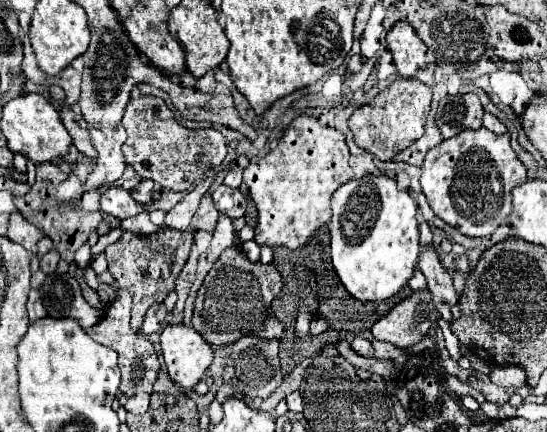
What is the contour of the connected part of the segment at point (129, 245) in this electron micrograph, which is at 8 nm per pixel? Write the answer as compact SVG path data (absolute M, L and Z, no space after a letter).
M164 228L162 232L156 232L152 236L136 236L132 232L124 232L118 242L106 248L108 270L114 276L114 286L128 290L132 294L130 326L134 330L142 326L146 310L156 302L164 302L168 292L174 288L176 278L188 260L192 242L194 242L194 232L180 232L180 230Z

